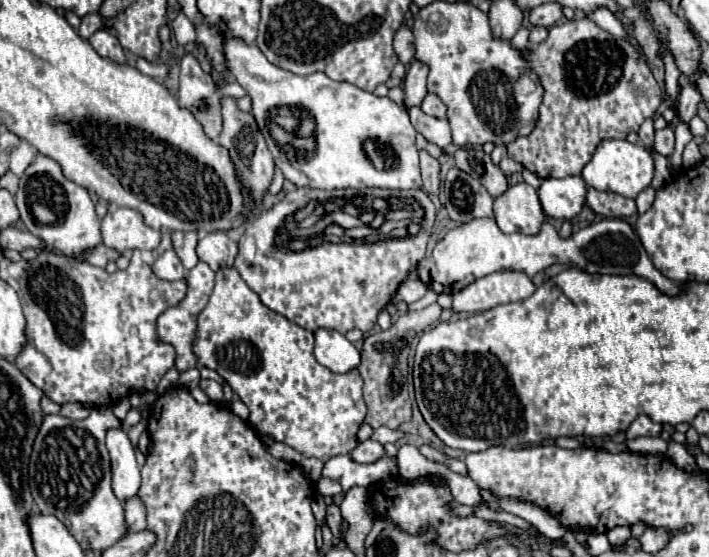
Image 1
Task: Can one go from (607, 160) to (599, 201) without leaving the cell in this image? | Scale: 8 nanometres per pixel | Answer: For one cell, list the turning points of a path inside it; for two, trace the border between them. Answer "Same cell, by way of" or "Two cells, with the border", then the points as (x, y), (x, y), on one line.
Two cells, with the border (588, 187), (595, 188), (595, 190), (600, 190), (601, 192), (614, 192), (615, 194), (626, 196), (627, 198), (635, 199)

